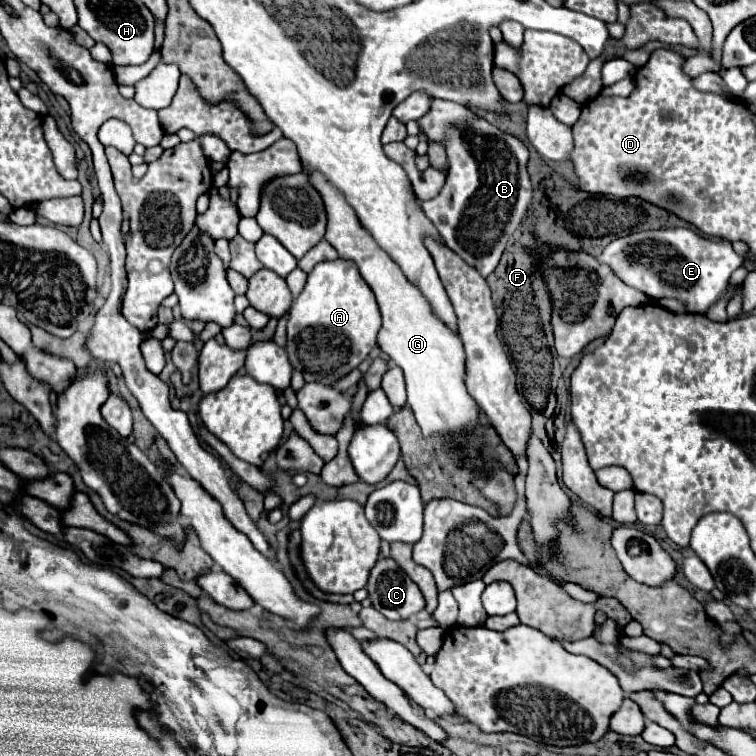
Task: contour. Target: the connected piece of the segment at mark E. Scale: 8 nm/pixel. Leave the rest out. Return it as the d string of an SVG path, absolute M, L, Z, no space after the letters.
M680 227L620 237L602 251L598 263L608 265L618 279L652 299L678 299L686 311L706 313L706 309L724 295L728 279L742 265L742 259L728 241L706 239Z

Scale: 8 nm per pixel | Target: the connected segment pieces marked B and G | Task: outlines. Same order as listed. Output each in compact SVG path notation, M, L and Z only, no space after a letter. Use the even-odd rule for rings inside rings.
M434 99L418 125L430 141L446 147L450 163L442 191L438 197L424 201L422 211L434 223L444 243L468 265L478 269L482 277L488 277L496 269L532 201L532 183L526 171L528 149L520 139L450 101ZM454 115L460 115L456 125Z
M304 161L302 171L308 175L308 181L320 193L326 207L328 227L324 239L338 251L340 259L350 259L358 265L362 279L376 295L382 315L378 345L386 355L390 355L392 363L404 371L408 405L414 411L424 437L434 433L452 435L456 431L476 427L478 405L464 387L464 349L460 337L446 323L442 323L442 319L438 319L422 291L406 279L398 263L390 259L374 237L360 225L358 215L352 207L348 207L344 195L320 171L306 167Z

